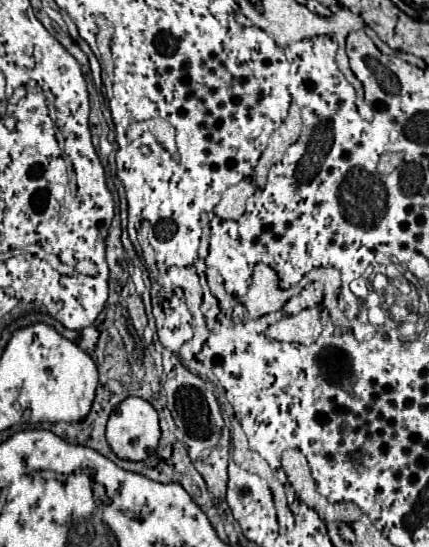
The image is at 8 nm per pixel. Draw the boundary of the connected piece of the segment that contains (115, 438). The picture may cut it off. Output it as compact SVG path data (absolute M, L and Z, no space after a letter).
M127 397L123 399L111 413L107 421L107 441L113 449L113 453L121 459L129 461L143 461L147 455L151 455L159 443L159 417L153 405L141 397Z

